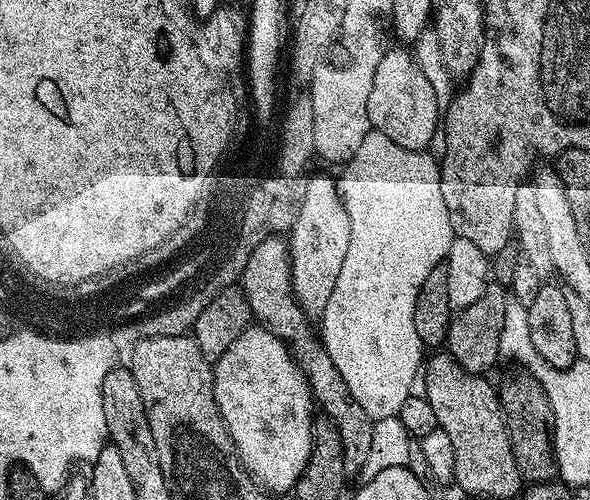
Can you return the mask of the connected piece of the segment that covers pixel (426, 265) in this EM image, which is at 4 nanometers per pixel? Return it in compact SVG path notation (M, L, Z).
M372 130L342 170L344 170L343 177L338 177L337 187L339 199L343 201L343 209L349 218L349 250L345 254L345 263L341 266L341 274L337 274L337 286L333 286L333 294L329 294L329 302L325 302L325 310L321 314L321 321L323 320L321 339L323 345L327 347L329 358L333 358L333 366L337 366L341 378L345 378L345 386L349 386L349 394L353 394L353 398L357 398L357 406L361 406L361 410L365 410L365 414L369 414L369 418L374 422L399 415L401 406L405 406L405 398L410 397L410 386L414 376L419 374L424 367L425 345L421 342L421 338L417 338L417 326L413 326L413 310L417 306L417 294L421 290L425 278L429 278L432 270L440 267L446 261L447 251L456 235L449 222L449 210L445 210L445 198L441 198L439 160L432 157L427 150L414 152L408 148L402 148L385 134Z

